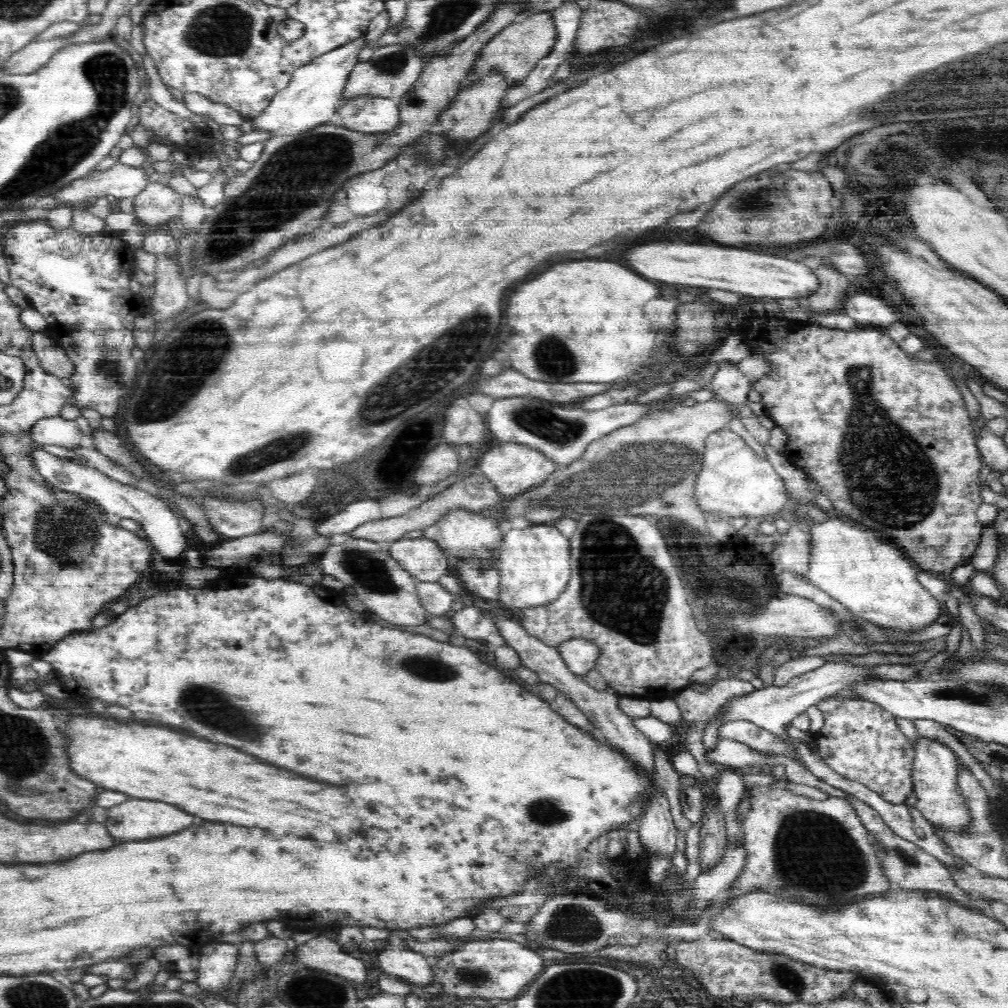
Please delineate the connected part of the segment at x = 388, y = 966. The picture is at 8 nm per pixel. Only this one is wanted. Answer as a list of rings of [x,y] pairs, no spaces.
[[[399,936],[378,950],[378,964],[383,974],[398,976],[414,986],[427,986],[435,978],[426,958],[426,955],[401,944]]]

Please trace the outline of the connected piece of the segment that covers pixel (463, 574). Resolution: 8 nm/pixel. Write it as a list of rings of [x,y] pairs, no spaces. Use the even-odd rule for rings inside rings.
[[[468,560],[456,562],[456,576],[466,586],[470,594],[476,594],[486,600],[499,600],[500,571],[497,566],[474,568]]]

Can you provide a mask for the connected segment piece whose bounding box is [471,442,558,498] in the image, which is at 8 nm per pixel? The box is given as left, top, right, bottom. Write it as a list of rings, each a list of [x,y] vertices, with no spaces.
[[[500,442],[498,446],[490,448],[484,454],[482,462],[476,468],[472,468],[471,474],[485,476],[495,486],[499,498],[511,498],[538,486],[538,483],[544,482],[556,469],[558,466],[537,450],[528,449],[527,446],[516,443]]]

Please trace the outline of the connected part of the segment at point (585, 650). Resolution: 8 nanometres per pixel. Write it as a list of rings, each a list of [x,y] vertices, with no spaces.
[[[571,639],[558,647],[566,666],[578,676],[586,676],[589,670],[595,668],[599,657],[598,647],[584,639]]]

